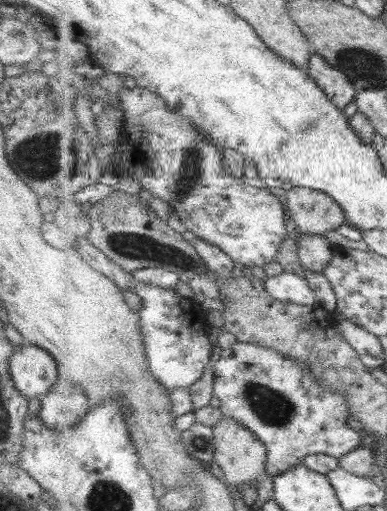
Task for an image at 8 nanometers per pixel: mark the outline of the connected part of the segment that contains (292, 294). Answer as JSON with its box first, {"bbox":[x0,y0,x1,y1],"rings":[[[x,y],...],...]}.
{"bbox":[265,272,317,306],"rings":[[[284,272],[277,276],[268,277],[265,286],[267,286],[267,292],[281,302],[306,306],[317,305],[315,291],[309,287],[307,279],[301,275]]]}

